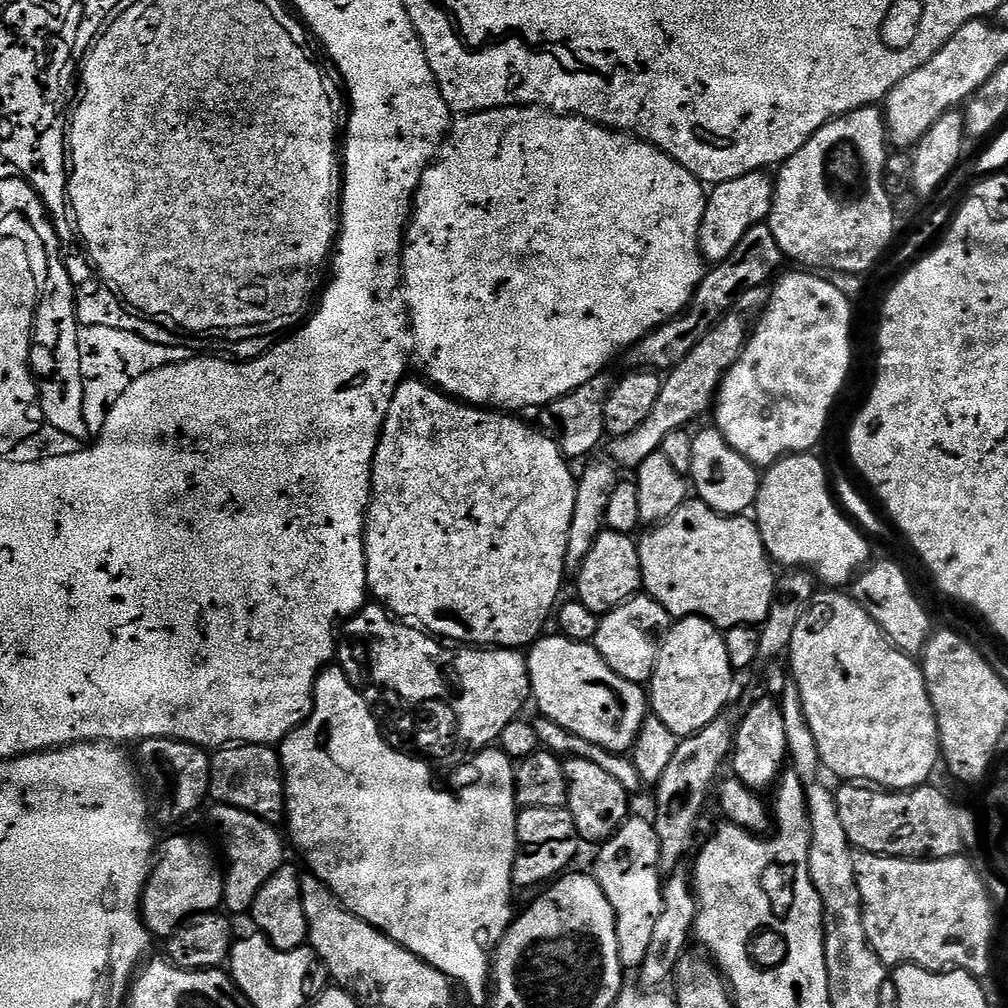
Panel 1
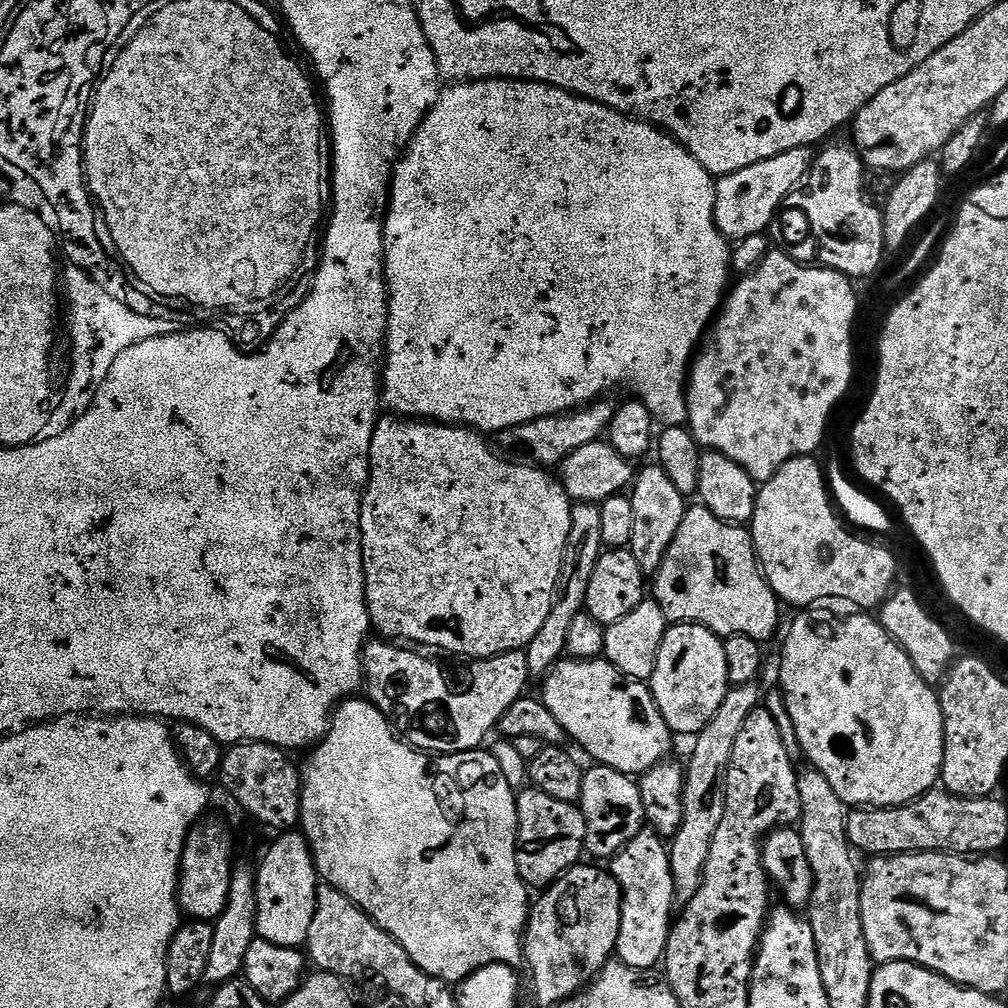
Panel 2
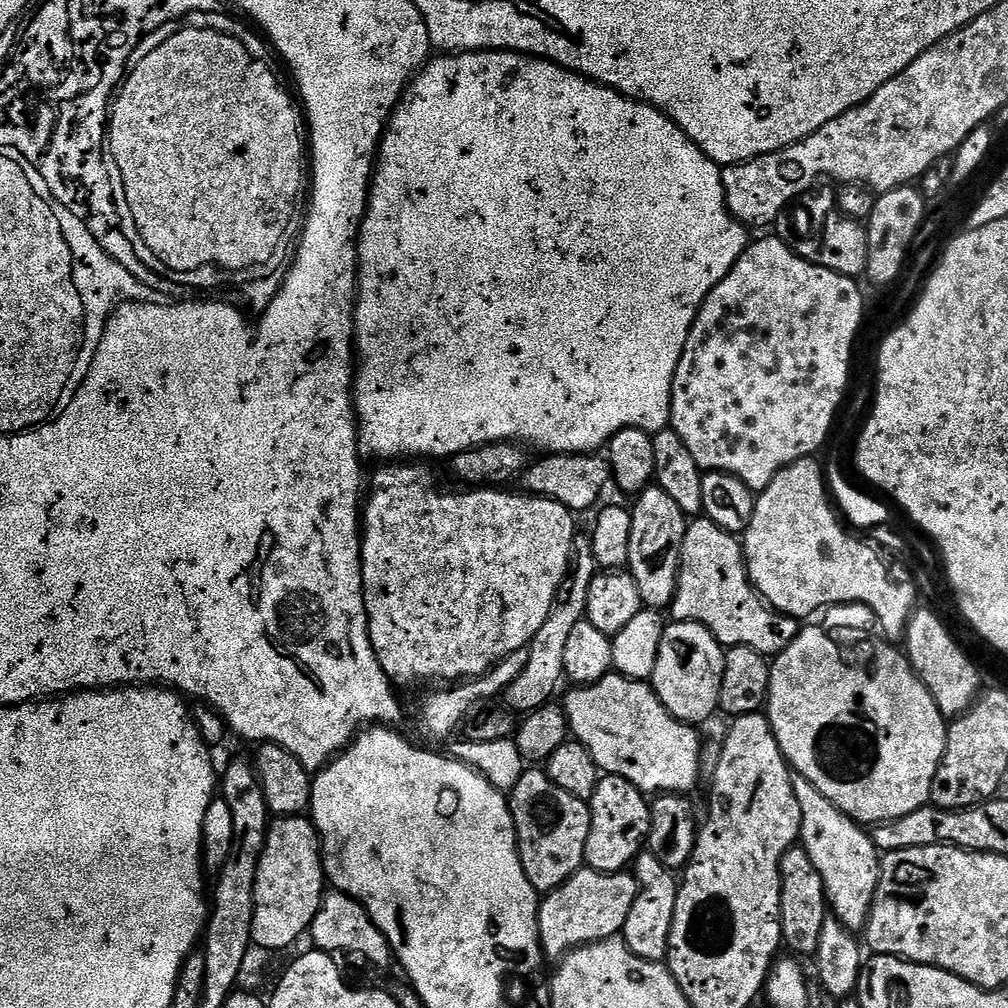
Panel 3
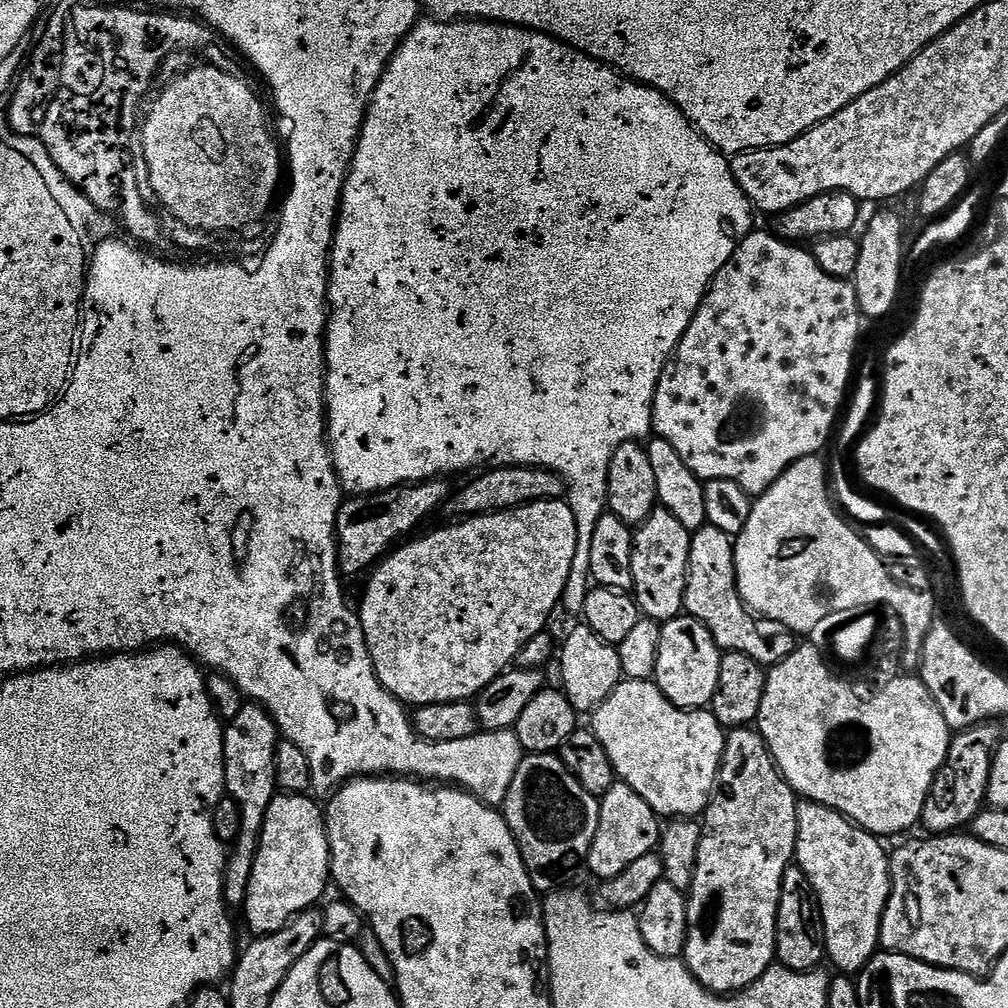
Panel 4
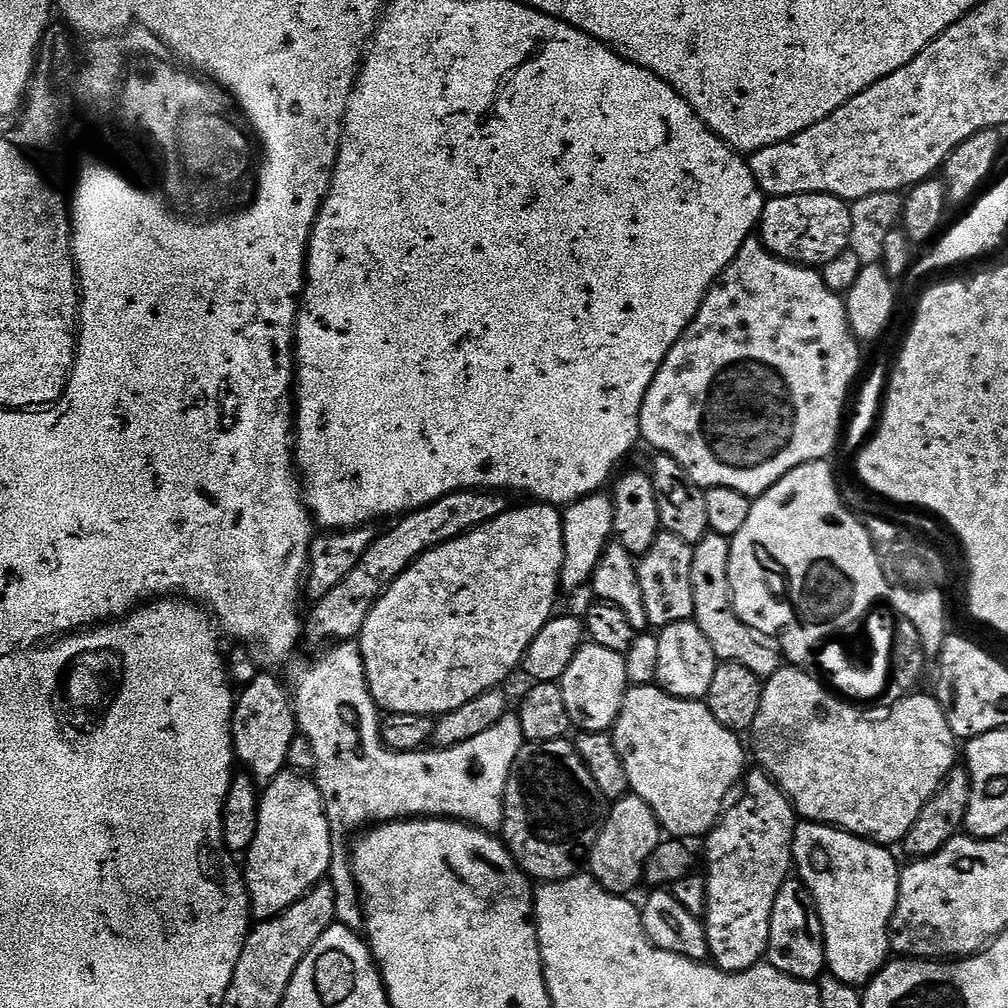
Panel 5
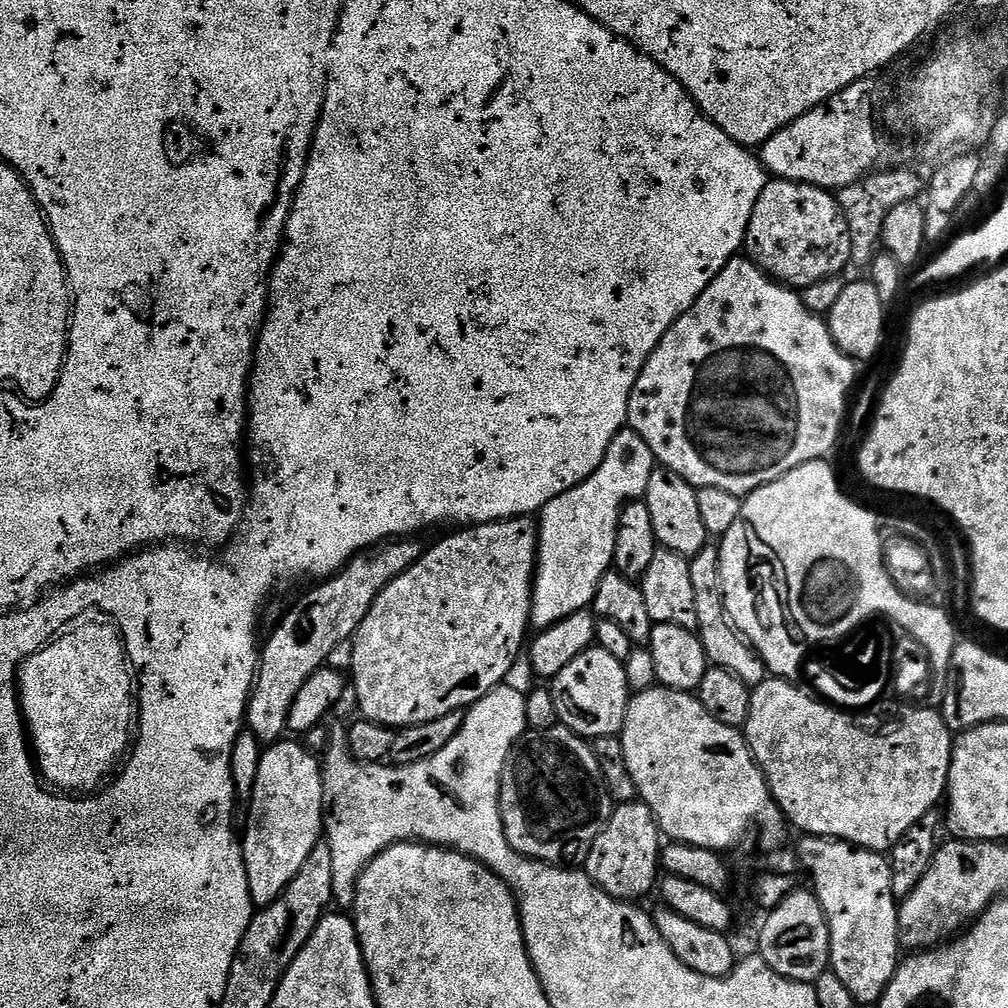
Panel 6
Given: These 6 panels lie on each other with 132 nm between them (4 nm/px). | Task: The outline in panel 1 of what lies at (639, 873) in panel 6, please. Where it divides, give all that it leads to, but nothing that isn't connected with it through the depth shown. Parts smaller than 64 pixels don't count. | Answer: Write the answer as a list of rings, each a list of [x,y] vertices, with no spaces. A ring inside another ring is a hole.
[[[564,760],[564,773],[568,779],[567,809],[574,818],[574,826],[578,826],[578,834],[585,845],[599,846],[609,840],[629,819],[628,800],[630,793],[617,782],[602,766],[594,766],[594,762],[585,760]]]

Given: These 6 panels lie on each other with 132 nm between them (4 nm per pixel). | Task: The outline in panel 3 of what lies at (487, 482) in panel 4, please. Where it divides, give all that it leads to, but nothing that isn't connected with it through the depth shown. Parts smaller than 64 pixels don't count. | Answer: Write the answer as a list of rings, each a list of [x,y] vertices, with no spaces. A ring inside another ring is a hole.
[[[553,452],[541,455],[541,460],[529,463],[524,471],[523,491],[529,496],[545,496],[547,500],[566,506],[573,514],[581,514],[587,508],[595,509],[601,503],[600,495],[610,484],[610,469],[603,455],[586,452]]]

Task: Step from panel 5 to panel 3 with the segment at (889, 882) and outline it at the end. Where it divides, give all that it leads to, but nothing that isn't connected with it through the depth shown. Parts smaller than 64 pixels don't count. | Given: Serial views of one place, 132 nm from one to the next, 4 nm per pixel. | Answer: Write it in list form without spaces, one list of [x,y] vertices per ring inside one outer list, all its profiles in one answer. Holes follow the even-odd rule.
[[[793,772],[794,798],[802,810],[799,843],[810,854],[814,870],[822,874],[824,893],[831,915],[843,928],[853,934],[863,933],[868,927],[868,915],[880,881],[882,853],[874,846],[871,835],[846,813],[838,810],[802,774]]]

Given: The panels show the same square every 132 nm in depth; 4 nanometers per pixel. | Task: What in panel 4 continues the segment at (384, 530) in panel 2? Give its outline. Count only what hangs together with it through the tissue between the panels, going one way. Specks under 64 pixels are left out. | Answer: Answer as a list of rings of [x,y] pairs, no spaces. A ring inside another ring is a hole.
[[[564,498],[535,500],[533,504],[523,504],[521,508],[470,516],[456,523],[460,524],[448,524],[445,528],[438,529],[437,532],[428,532],[425,536],[417,535],[412,538],[417,538],[417,540],[409,539],[404,542],[409,542],[409,544],[401,543],[395,550],[389,551],[384,559],[375,565],[371,575],[367,577],[367,580],[369,579],[368,593],[365,594],[364,601],[358,604],[360,625],[364,631],[366,646],[378,682],[382,682],[384,689],[405,706],[445,704],[455,700],[471,701],[479,696],[480,691],[487,684],[494,682],[494,678],[509,671],[513,667],[516,655],[522,650],[522,646],[526,646],[526,642],[530,642],[530,638],[534,638],[539,632],[543,632],[549,627],[548,619],[551,618],[552,611],[558,608],[558,605],[563,601],[566,582],[570,578],[570,570],[576,560],[578,526],[574,522],[574,514],[570,510],[568,501]]]

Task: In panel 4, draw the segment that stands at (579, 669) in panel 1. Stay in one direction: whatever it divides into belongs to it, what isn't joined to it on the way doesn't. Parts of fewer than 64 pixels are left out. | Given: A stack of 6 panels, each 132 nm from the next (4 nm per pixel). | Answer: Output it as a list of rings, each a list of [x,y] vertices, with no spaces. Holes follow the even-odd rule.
[[[621,679],[620,685],[605,698],[596,711],[591,713],[590,727],[592,733],[598,738],[598,742],[602,742],[602,746],[606,750],[606,754],[610,758],[612,768],[616,771],[617,777],[623,783],[628,784],[636,793],[644,799],[652,809],[664,818],[696,818],[703,813],[708,807],[708,801],[714,795],[714,789],[718,784],[720,774],[720,759],[724,757],[724,741],[726,739],[725,729],[720,727],[720,723],[714,718],[714,714],[710,710],[689,710],[679,708],[677,704],[672,704],[662,694],[660,687],[652,680],[625,680]]]

